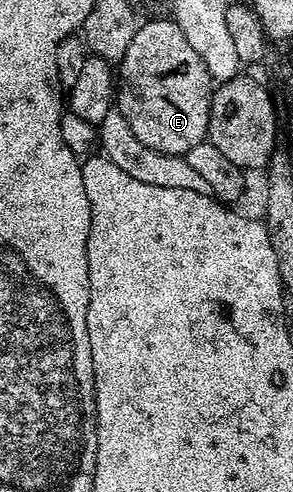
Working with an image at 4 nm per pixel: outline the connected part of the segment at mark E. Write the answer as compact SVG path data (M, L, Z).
M164 18L142 23L119 67L115 106L145 146L184 156L206 141L213 81L197 50L186 41L174 20Z

